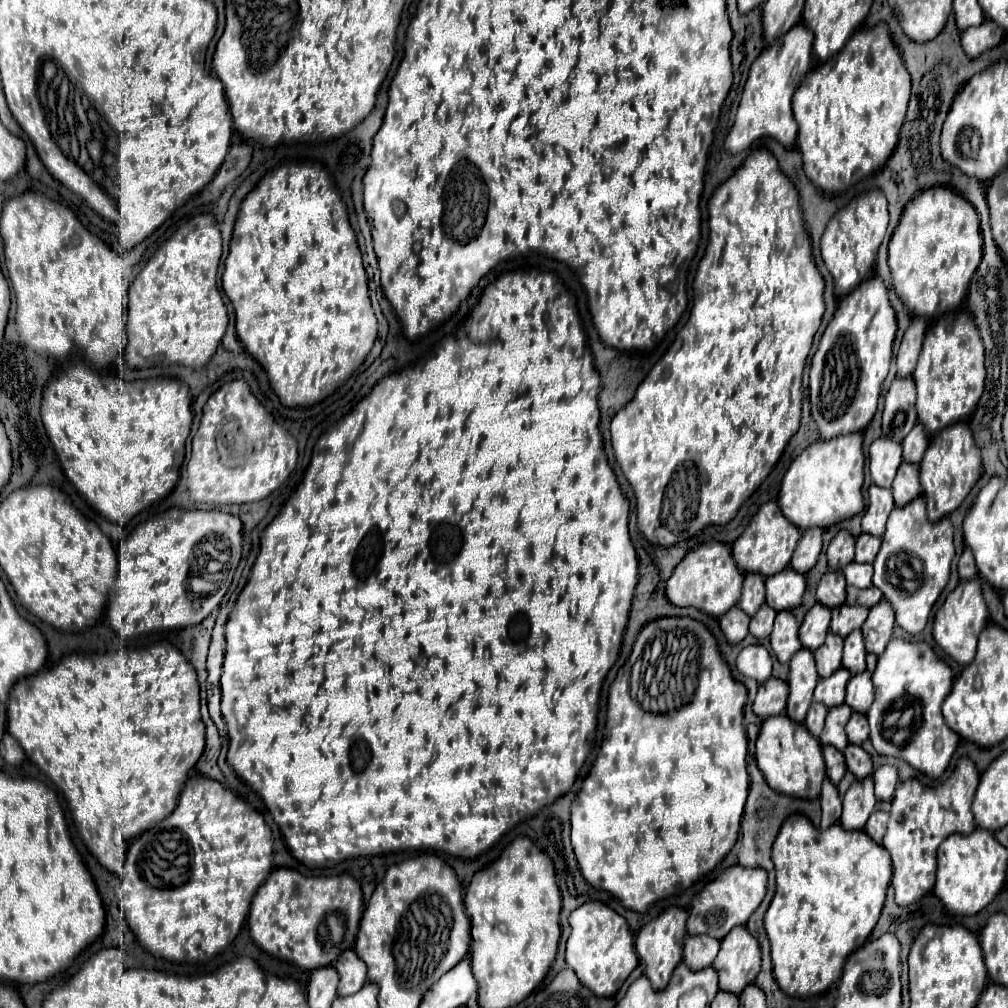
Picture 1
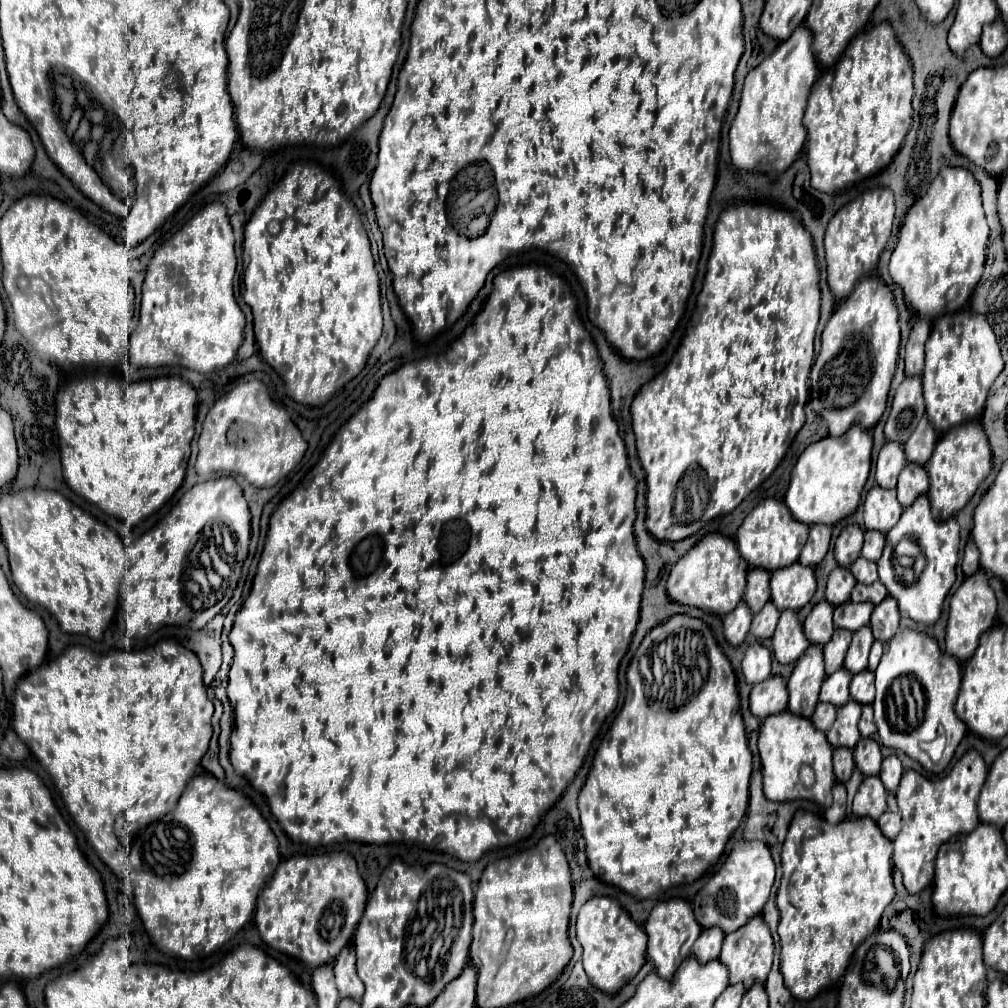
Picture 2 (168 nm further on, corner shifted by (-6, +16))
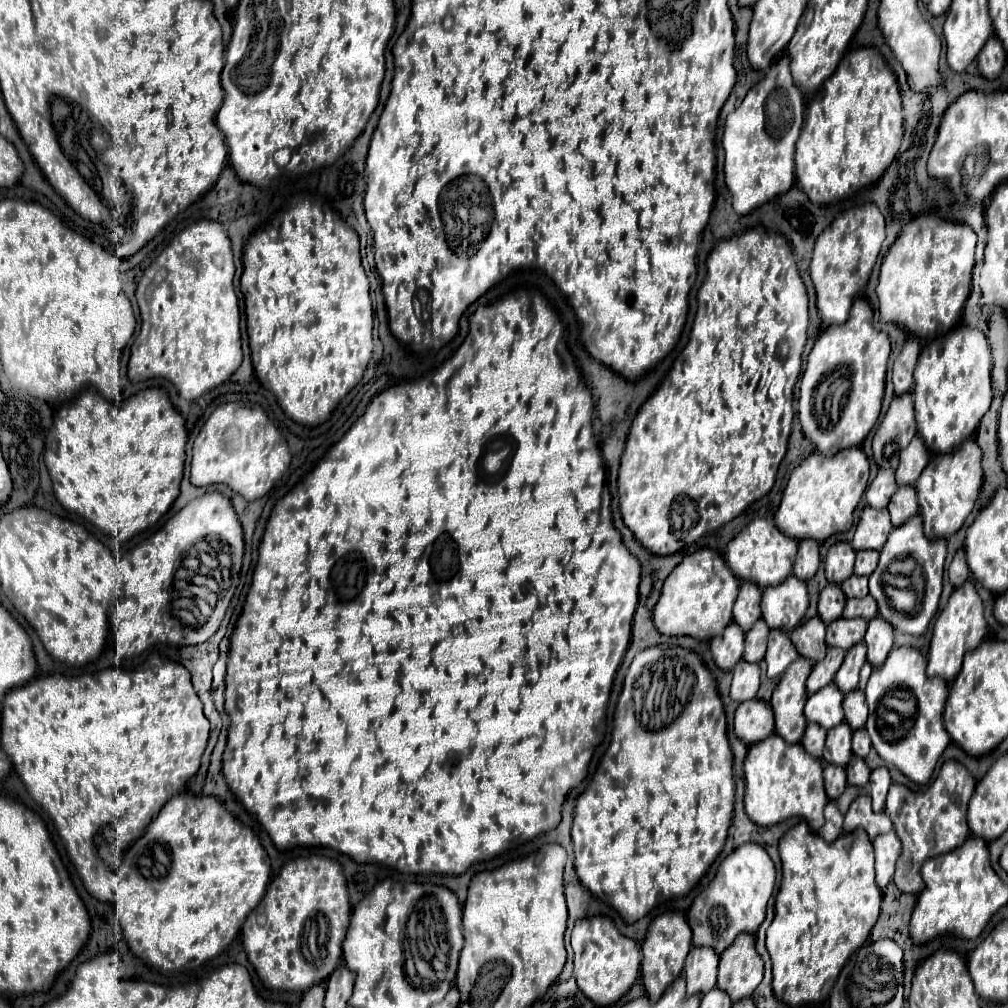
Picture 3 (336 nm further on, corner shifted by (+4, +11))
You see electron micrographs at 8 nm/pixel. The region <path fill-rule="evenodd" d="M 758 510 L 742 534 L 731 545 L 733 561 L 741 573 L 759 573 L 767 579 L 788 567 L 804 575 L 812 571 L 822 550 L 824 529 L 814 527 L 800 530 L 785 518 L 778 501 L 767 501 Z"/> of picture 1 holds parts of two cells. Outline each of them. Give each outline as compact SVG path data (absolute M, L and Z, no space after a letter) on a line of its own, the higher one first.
M770 501L758 509L742 534L732 543L732 556L741 573L759 573L764 579L790 567L795 547L800 540L802 530L797 528L782 514L778 501Z
M819 527L802 530L790 562L790 568L804 575L812 571L822 550L823 530Z

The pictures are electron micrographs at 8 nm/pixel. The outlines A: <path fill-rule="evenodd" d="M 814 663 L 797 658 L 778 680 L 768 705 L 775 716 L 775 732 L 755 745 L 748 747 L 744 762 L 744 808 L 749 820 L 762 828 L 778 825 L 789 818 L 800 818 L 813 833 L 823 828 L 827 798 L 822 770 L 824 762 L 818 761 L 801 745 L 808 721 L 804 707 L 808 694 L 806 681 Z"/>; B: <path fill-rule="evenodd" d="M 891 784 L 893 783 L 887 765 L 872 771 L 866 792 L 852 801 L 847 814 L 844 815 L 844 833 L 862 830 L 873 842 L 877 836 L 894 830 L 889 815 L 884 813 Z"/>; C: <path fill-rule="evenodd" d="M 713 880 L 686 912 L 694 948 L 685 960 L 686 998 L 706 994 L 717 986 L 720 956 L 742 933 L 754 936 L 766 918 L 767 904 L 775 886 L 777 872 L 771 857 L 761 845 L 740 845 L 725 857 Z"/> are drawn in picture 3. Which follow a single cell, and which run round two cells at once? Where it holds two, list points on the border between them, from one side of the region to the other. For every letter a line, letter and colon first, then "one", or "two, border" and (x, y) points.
A: two, border (774, 733), (777, 733), (787, 742), (799, 742)
B: two, border (866, 792), (872, 810), (874, 812), (883, 812)
C: two, border (694, 948), (708, 947), (719, 956)

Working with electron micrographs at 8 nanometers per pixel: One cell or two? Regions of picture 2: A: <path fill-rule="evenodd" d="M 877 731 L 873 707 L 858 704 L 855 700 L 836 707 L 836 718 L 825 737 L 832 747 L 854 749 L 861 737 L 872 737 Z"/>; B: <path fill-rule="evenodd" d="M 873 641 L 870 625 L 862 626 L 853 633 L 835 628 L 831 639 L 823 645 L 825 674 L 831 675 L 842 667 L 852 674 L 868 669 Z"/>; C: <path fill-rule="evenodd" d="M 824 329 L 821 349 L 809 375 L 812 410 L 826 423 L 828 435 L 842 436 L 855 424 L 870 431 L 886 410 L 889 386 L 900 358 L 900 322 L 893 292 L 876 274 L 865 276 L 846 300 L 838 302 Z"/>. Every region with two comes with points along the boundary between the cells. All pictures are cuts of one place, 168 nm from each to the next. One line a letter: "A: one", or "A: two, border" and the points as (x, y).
A: two, border (862, 705), (857, 723), (861, 736)
B: two, border (852, 633), (844, 655), (843, 666)
C: one

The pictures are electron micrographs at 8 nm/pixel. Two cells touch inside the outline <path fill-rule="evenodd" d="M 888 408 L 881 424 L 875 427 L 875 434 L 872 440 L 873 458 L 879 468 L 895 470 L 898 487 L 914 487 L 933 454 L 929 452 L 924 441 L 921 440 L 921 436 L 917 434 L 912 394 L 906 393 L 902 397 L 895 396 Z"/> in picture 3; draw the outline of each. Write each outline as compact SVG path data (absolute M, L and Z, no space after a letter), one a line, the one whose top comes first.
M912 394L895 396L888 408L881 424L875 427L872 453L879 468L897 470L900 453L918 436Z
M915 436L900 453L899 466L895 470L897 486L914 487L932 457L932 452L926 448L921 436Z

